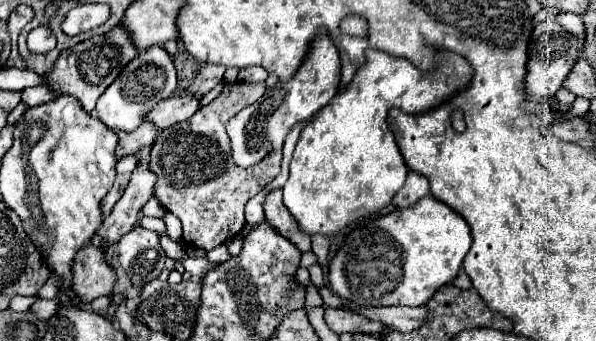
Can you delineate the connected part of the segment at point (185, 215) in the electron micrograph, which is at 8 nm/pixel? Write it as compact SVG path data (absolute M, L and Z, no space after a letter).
M227 83L215 101L191 117L191 123L183 121L163 129L151 147L149 169L157 175L153 197L181 219L183 241L191 247L211 251L237 237L245 227L245 203L281 171L281 150L272 151L263 163L247 169L235 165L231 157L231 139L225 125L243 107L259 101L263 93L265 83Z

